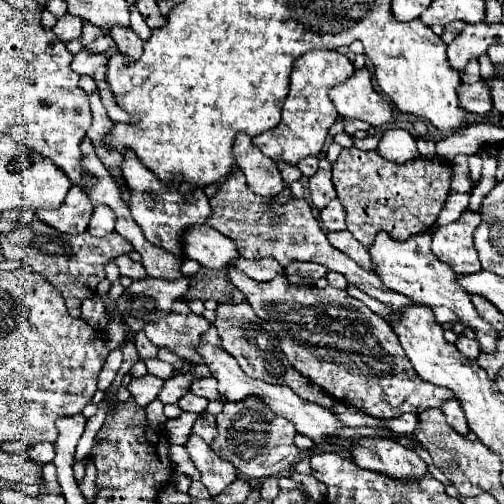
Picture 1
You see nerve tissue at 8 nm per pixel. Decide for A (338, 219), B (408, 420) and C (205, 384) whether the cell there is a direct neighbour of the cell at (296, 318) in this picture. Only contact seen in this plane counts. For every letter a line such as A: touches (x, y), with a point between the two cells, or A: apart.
A: apart
B: touches (402, 414)
C: apart

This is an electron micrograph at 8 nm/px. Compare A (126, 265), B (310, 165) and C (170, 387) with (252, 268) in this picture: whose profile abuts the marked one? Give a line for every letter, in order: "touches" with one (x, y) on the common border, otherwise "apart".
A: apart
B: apart
C: apart

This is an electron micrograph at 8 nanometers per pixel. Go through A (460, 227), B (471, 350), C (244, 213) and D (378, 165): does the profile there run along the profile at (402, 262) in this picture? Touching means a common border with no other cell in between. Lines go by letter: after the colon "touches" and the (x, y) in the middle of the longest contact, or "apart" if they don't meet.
A: touches (438, 257)
B: touches (478, 343)
C: touches (390, 288)
D: touches (394, 237)

